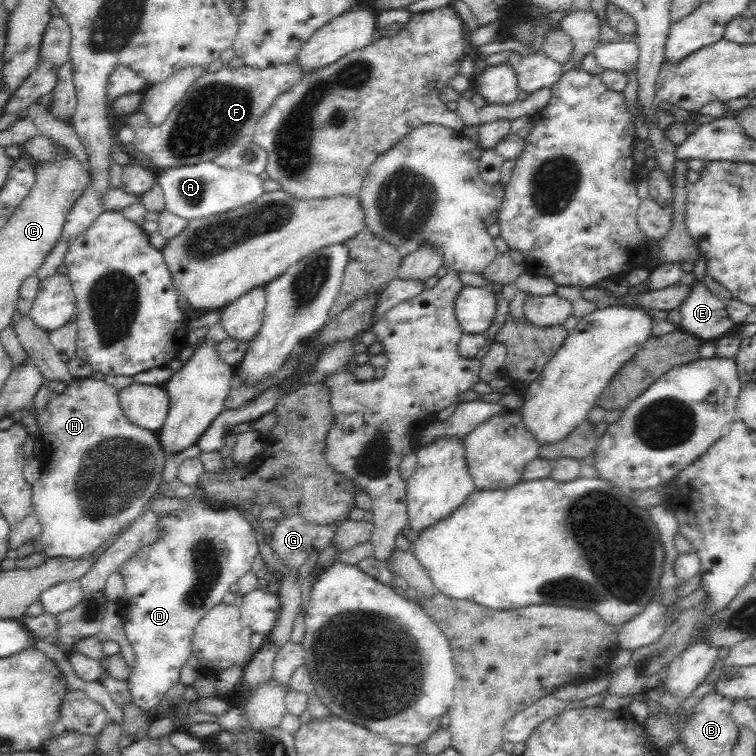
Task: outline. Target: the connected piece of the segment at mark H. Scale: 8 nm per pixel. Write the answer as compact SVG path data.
M90 377L76 378L70 386L65 387L62 394L54 395L48 402L48 406L38 412L37 421L41 432L40 440L43 445L42 456L40 457L42 475L38 482L31 485L33 491L32 504L41 525L37 545L43 549L41 552L48 557L81 557L92 553L103 542L111 542L117 534L122 532L125 526L128 526L132 521L136 521L143 514L146 503L160 489L163 482L162 476L167 453L164 451L164 447L161 446L160 439L158 439L155 431L140 428L128 420L119 403L119 390L106 384L103 380L94 380Z

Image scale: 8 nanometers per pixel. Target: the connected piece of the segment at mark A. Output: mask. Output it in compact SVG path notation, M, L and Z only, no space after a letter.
M212 161L160 169L157 174L157 184L164 194L165 210L188 221L220 214L252 202L264 193L262 183L256 174L220 168Z

